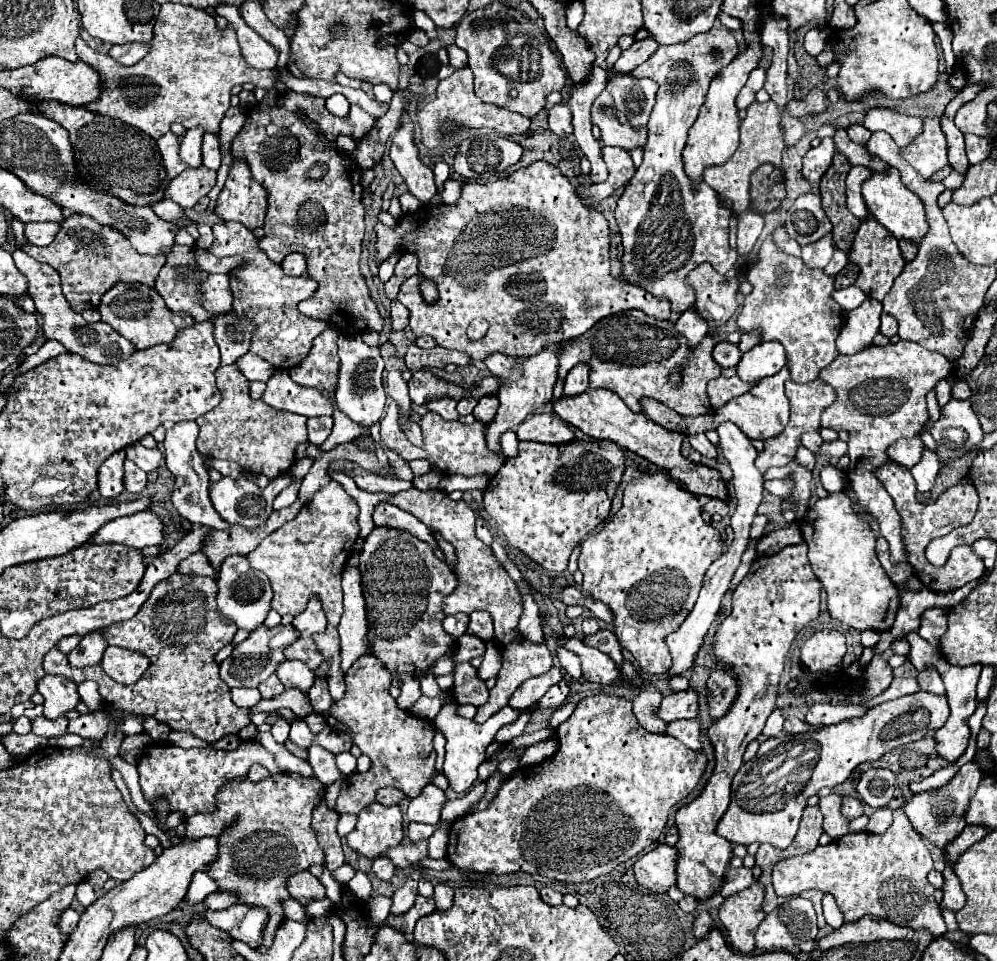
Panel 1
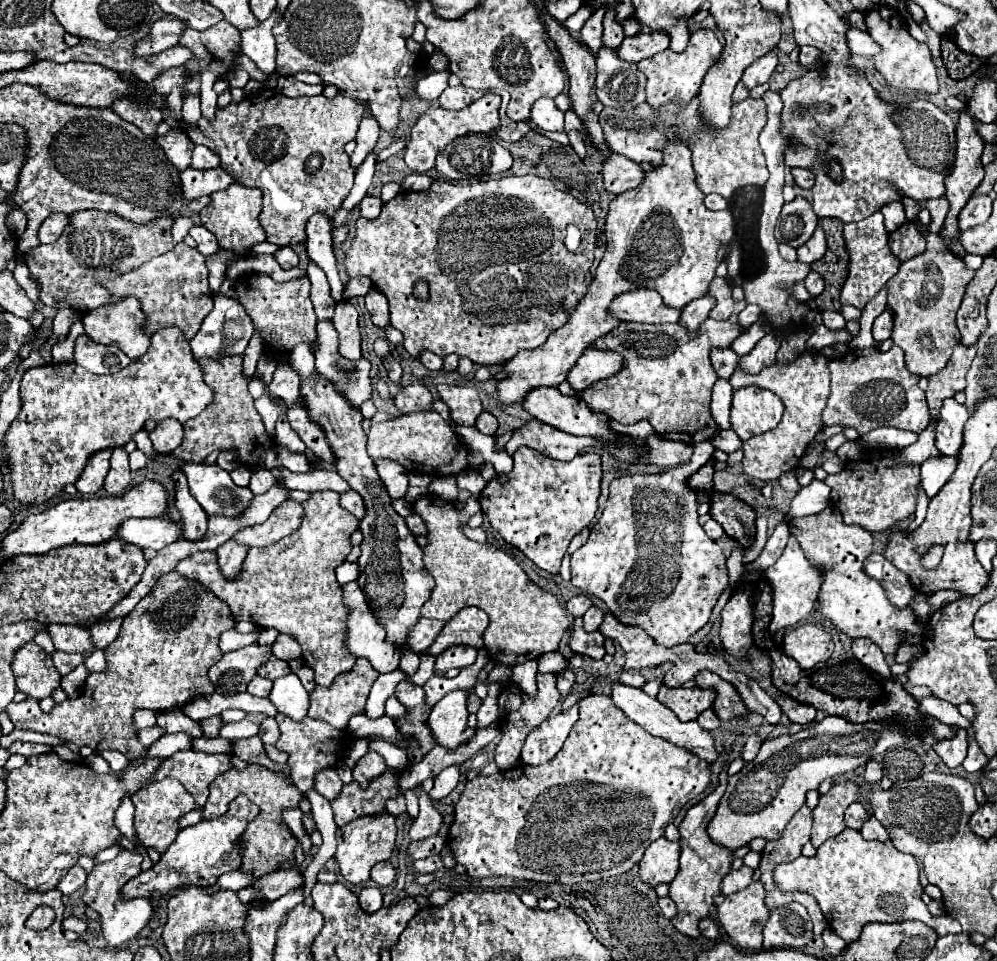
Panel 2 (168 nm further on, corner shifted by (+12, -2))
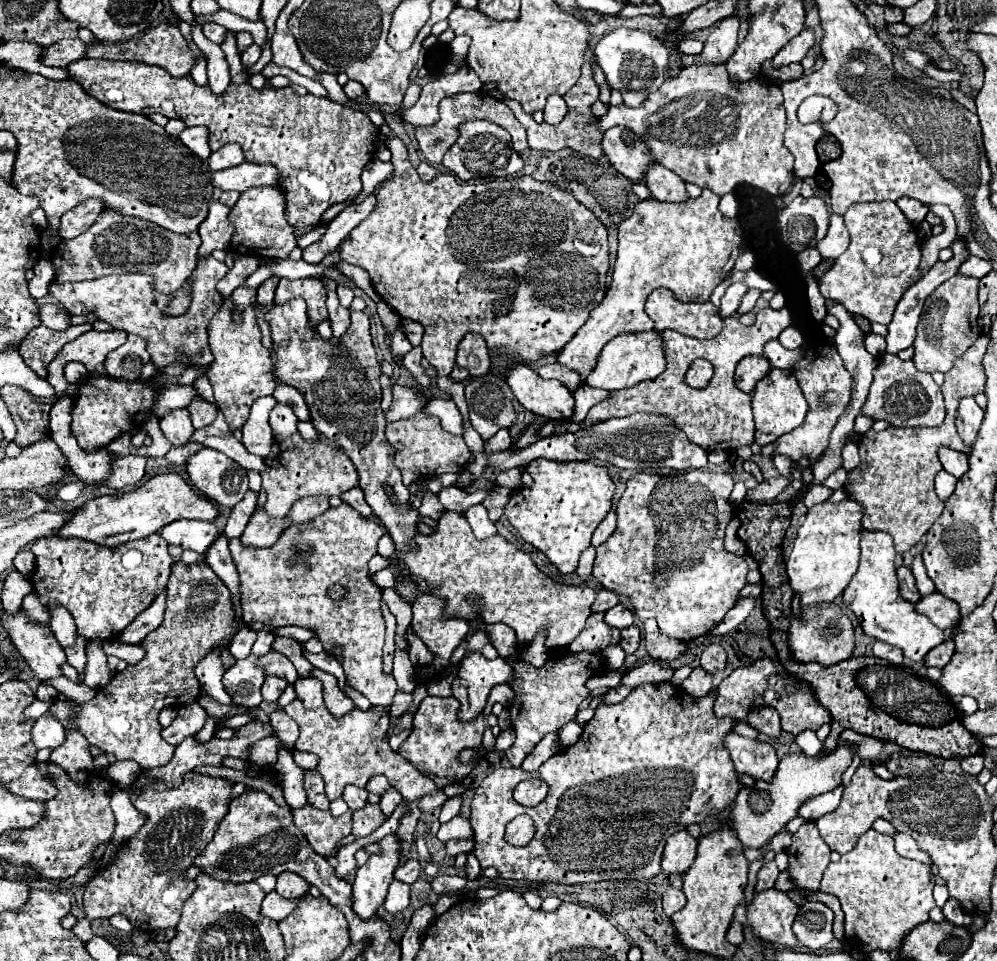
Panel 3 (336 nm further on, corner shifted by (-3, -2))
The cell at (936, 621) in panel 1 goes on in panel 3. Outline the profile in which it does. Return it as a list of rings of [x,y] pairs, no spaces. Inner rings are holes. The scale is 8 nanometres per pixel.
[[[900,565],[900,567],[896,569],[896,573],[898,573],[898,581],[900,581],[900,595],[902,595],[906,601],[910,601],[910,603],[918,603],[918,601],[920,601],[920,593],[918,593],[918,589],[916,589],[916,581],[914,581],[912,571],[910,571],[908,567]]]

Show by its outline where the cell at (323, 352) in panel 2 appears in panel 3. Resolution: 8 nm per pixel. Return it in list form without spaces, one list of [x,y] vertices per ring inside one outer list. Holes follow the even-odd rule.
[[[320,277],[320,281],[324,283],[326,287],[326,293],[328,293],[328,299],[326,299],[326,305],[328,305],[328,313],[330,313],[330,325],[332,325],[332,333],[336,339],[344,337],[344,333],[348,331],[348,325],[350,325],[350,311],[340,307],[338,303],[338,297],[336,297],[336,283],[330,279],[330,277]]]

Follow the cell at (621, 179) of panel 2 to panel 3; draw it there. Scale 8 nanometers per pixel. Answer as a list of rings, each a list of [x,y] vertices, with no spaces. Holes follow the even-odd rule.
[[[658,163],[648,165],[642,181],[650,189],[652,197],[658,201],[684,201],[684,199],[688,199],[684,181],[676,173],[672,173],[670,169],[660,167]]]

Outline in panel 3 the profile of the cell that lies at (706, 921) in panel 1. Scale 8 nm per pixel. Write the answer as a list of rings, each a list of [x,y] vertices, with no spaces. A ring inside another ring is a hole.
[[[732,921],[730,927],[728,927],[728,933],[726,933],[726,939],[728,943],[732,945],[740,945],[744,941],[744,935],[742,935],[742,925],[738,921]]]

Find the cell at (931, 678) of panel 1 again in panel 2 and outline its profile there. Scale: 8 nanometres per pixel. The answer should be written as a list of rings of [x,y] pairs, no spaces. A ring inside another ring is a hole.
[[[925,697],[925,699],[921,699],[919,707],[921,707],[921,711],[925,715],[935,717],[937,721],[941,721],[945,725],[955,725],[955,727],[961,727],[961,729],[969,729],[969,725],[971,725],[969,719],[965,719],[965,717],[959,715],[959,711],[957,711],[955,705],[943,701],[939,697]]]

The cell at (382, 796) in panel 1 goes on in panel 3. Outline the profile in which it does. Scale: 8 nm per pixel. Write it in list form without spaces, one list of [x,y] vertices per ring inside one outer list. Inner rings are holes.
[[[440,789],[436,795],[426,795],[426,797],[422,797],[422,799],[420,799],[420,803],[418,803],[418,805],[420,805],[420,811],[422,811],[424,815],[434,813],[434,811],[442,805],[444,797],[446,797],[446,795],[444,795],[444,791],[442,791],[442,789]]]

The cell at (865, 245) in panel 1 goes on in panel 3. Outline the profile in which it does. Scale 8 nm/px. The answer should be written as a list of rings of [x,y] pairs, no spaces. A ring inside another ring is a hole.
[[[896,203],[852,205],[844,215],[844,225],[850,233],[850,245],[834,267],[820,277],[820,293],[840,301],[850,313],[888,325],[902,293],[918,281],[920,239],[916,227],[906,221]]]

